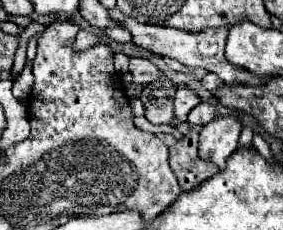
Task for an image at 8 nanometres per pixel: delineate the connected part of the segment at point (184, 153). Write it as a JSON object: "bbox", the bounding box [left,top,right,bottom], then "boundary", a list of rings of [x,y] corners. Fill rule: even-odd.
{"bbox":[169,130,219,192],"boundary":[[[191,130],[169,148],[169,164],[185,192],[193,190],[203,180],[207,180],[219,172],[219,168],[215,168],[215,164],[211,164],[199,156],[197,138],[199,138],[197,130]]]}

